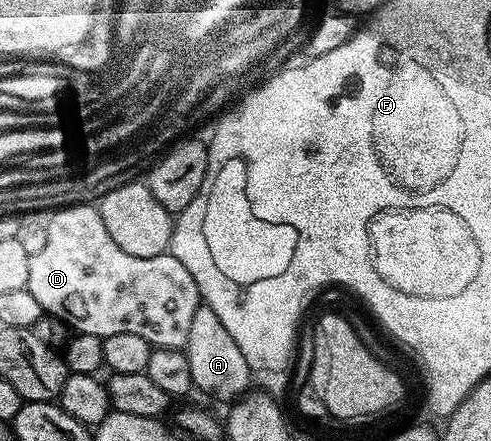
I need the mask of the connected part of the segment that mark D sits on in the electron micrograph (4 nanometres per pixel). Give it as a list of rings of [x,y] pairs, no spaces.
[[[90,203],[70,205],[66,209],[57,210],[47,221],[50,222],[46,225],[46,238],[43,239],[42,246],[38,250],[35,248],[31,252],[30,266],[28,267],[28,283],[25,287],[36,299],[36,303],[40,303],[43,314],[58,317],[74,333],[96,335],[103,338],[108,335],[121,335],[123,331],[128,331],[131,335],[141,335],[144,339],[148,339],[148,343],[152,347],[185,350],[188,343],[188,330],[192,328],[192,315],[196,315],[200,298],[198,296],[198,288],[196,287],[196,279],[192,279],[191,273],[188,272],[188,267],[184,267],[184,263],[180,263],[180,259],[176,259],[169,251],[155,257],[128,255],[128,251],[124,251],[124,247],[120,247],[120,243],[116,243],[116,239],[112,239],[112,235],[108,235],[108,227],[104,227],[104,219],[100,219],[97,208]]]

